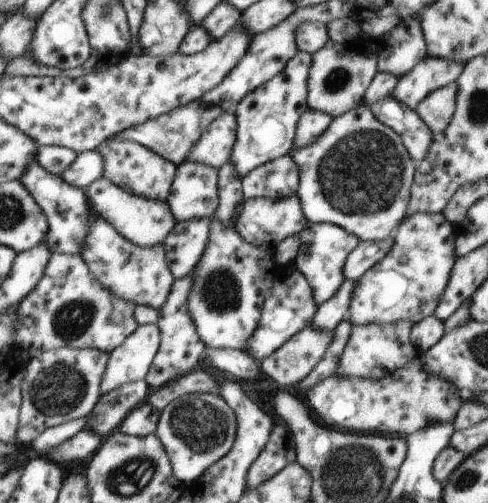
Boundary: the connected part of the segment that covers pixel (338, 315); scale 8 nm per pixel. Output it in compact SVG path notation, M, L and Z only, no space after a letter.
M345 281L342 283L338 293L326 301L324 305L317 307L316 315L312 319L312 327L324 329L324 331L334 331L336 327L342 322L342 319L348 317L349 306L351 303L352 289L357 285L355 281Z

